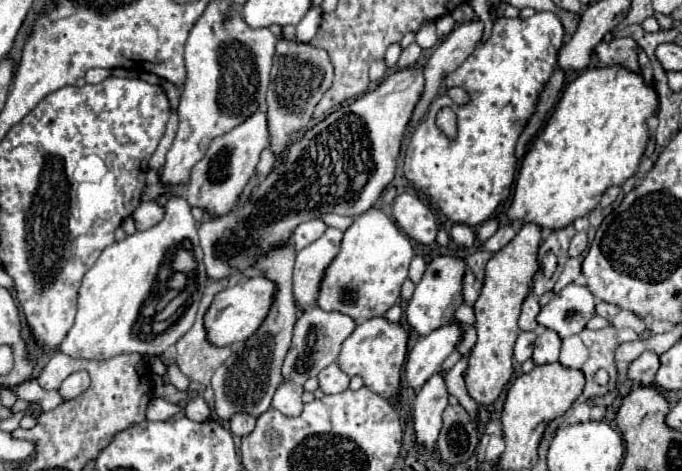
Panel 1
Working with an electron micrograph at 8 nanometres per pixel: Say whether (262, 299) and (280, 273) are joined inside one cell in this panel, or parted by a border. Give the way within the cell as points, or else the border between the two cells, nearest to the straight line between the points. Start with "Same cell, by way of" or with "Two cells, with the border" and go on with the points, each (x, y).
Two cells, with the border (233, 348), (250, 338), (270, 313), (278, 287), (273, 280), (263, 275)

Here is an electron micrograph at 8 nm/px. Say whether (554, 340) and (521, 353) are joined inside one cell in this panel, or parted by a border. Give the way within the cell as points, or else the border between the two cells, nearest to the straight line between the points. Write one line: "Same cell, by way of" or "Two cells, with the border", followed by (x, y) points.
Two cells, with the border (531, 359), (534, 351), (535, 341), (537, 338), (537, 332)

